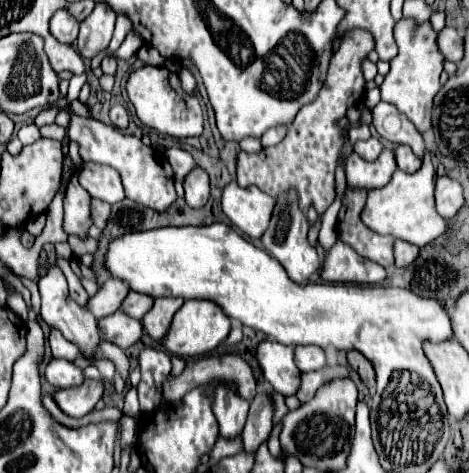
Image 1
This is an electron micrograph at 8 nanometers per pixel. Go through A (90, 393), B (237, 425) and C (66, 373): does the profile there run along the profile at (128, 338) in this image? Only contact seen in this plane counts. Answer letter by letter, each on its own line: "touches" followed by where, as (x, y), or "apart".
A: apart
B: apart
C: apart

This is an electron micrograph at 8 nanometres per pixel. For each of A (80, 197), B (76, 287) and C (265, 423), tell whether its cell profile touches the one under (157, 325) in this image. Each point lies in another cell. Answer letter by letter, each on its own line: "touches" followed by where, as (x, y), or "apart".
A: apart
B: apart
C: apart

